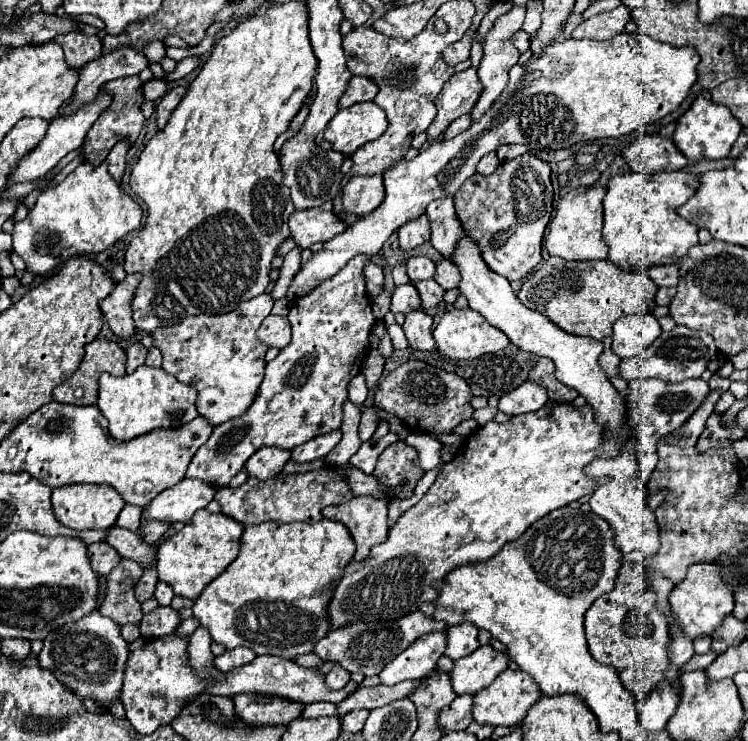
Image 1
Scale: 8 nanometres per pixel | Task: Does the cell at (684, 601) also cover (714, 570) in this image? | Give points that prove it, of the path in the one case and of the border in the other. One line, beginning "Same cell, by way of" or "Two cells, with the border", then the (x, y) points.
Same cell, by way of (686, 597)

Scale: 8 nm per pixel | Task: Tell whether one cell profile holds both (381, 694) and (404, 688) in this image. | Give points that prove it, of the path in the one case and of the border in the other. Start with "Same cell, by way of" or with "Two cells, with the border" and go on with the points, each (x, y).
Same cell, by way of (392, 694)

